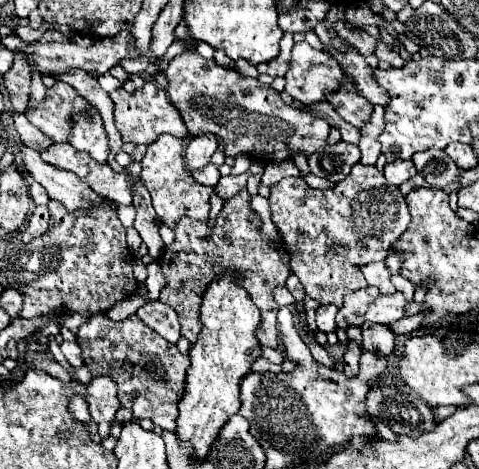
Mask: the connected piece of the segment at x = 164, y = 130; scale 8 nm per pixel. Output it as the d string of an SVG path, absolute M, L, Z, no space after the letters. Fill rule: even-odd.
M148 82L144 88L136 90L134 94L128 94L124 88L112 92L114 102L114 124L118 132L122 134L124 142L134 144L150 144L160 134L174 134L178 138L184 138L188 134L178 110L174 110L168 94L154 86L154 82Z

